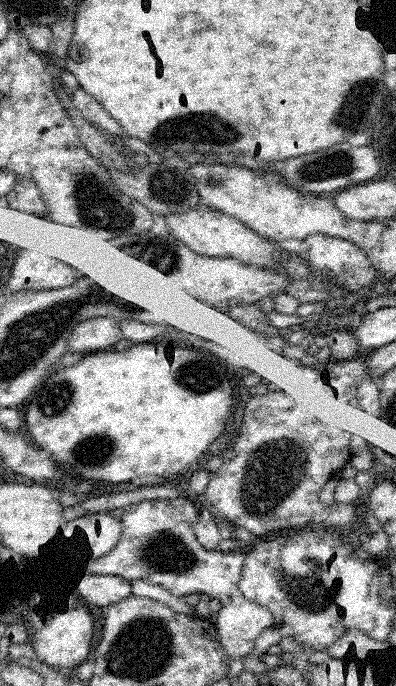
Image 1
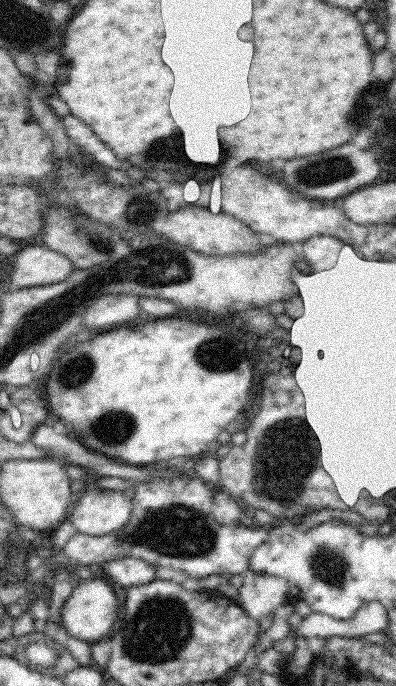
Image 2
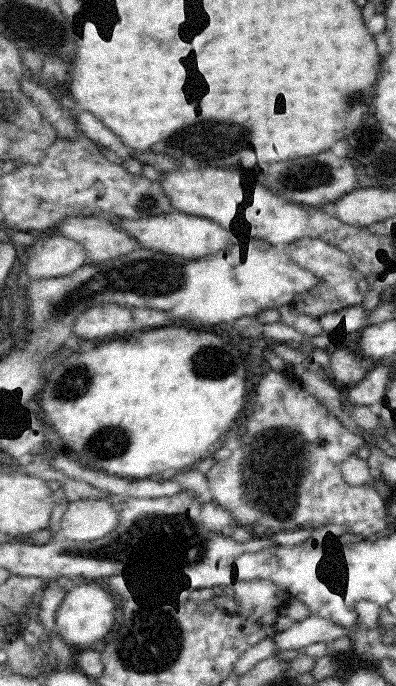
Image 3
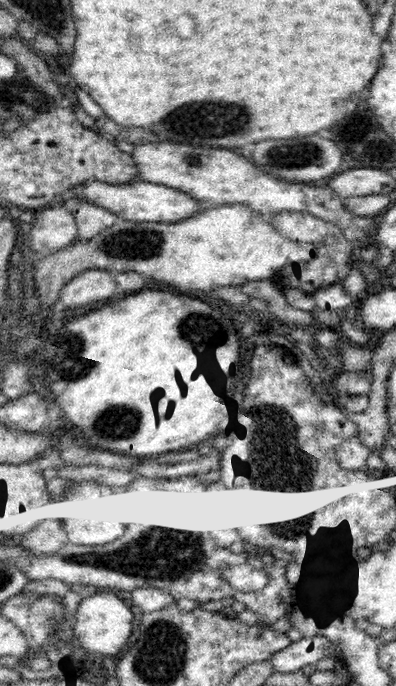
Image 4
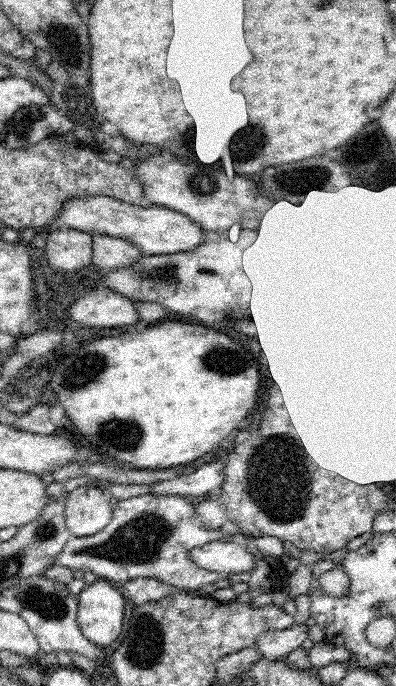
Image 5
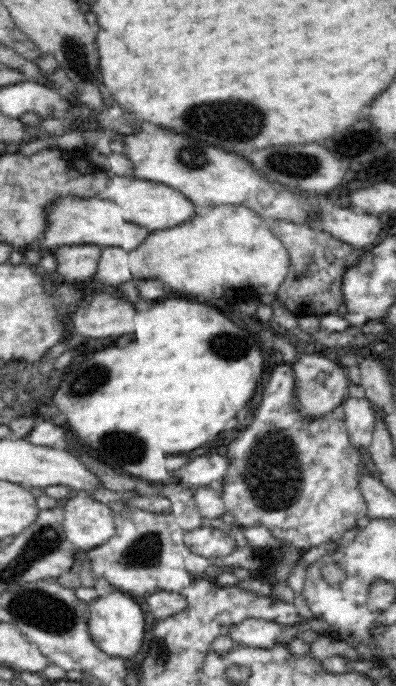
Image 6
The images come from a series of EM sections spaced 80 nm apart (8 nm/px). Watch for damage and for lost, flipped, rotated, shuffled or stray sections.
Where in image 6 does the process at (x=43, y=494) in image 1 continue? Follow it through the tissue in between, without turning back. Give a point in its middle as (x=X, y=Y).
(x=0, y=510)

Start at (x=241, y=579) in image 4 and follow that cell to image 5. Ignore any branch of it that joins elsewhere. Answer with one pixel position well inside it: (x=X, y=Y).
(x=224, y=558)

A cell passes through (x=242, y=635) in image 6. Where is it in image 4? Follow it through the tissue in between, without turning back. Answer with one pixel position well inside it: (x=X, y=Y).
(x=292, y=660)

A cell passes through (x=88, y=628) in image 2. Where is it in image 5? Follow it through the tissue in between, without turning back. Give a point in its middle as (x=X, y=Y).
(x=100, y=612)

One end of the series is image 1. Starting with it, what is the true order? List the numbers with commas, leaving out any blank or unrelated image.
1, 2, 3, 4, 5, 6

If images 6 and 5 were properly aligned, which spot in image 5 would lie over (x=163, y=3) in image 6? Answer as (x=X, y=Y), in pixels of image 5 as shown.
(x=164, y=21)

